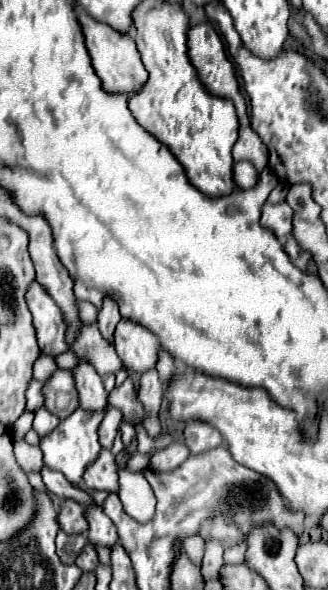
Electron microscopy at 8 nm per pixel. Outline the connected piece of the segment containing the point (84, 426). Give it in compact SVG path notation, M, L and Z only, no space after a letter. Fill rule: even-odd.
M77 407L75 413L71 413L67 419L63 419L55 431L51 431L47 437L41 439L41 451L43 451L43 461L63 473L69 481L75 481L79 483L81 481L81 475L87 467L89 461L93 461L97 455L99 455L99 439L97 439L97 427L99 423L103 421L103 413L87 413L83 407Z

